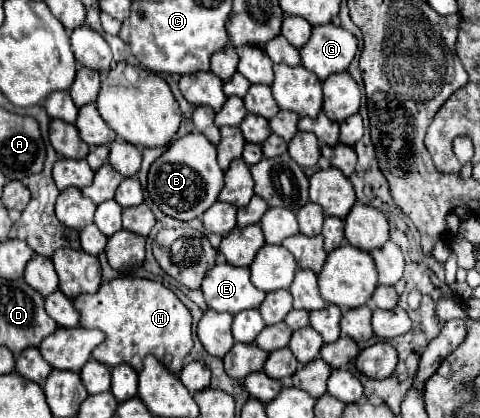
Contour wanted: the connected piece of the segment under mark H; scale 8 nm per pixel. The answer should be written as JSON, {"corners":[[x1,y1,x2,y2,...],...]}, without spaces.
{"corners":[[134,276,116,278,104,282,96,294,82,294,74,298,74,308,80,312,82,328,98,328,106,334,106,340,94,348,92,358,108,368,114,368,116,364,130,364,136,372,142,372,144,356,152,354,172,374,178,374,184,366,184,358,192,350,190,310,160,282]]}

